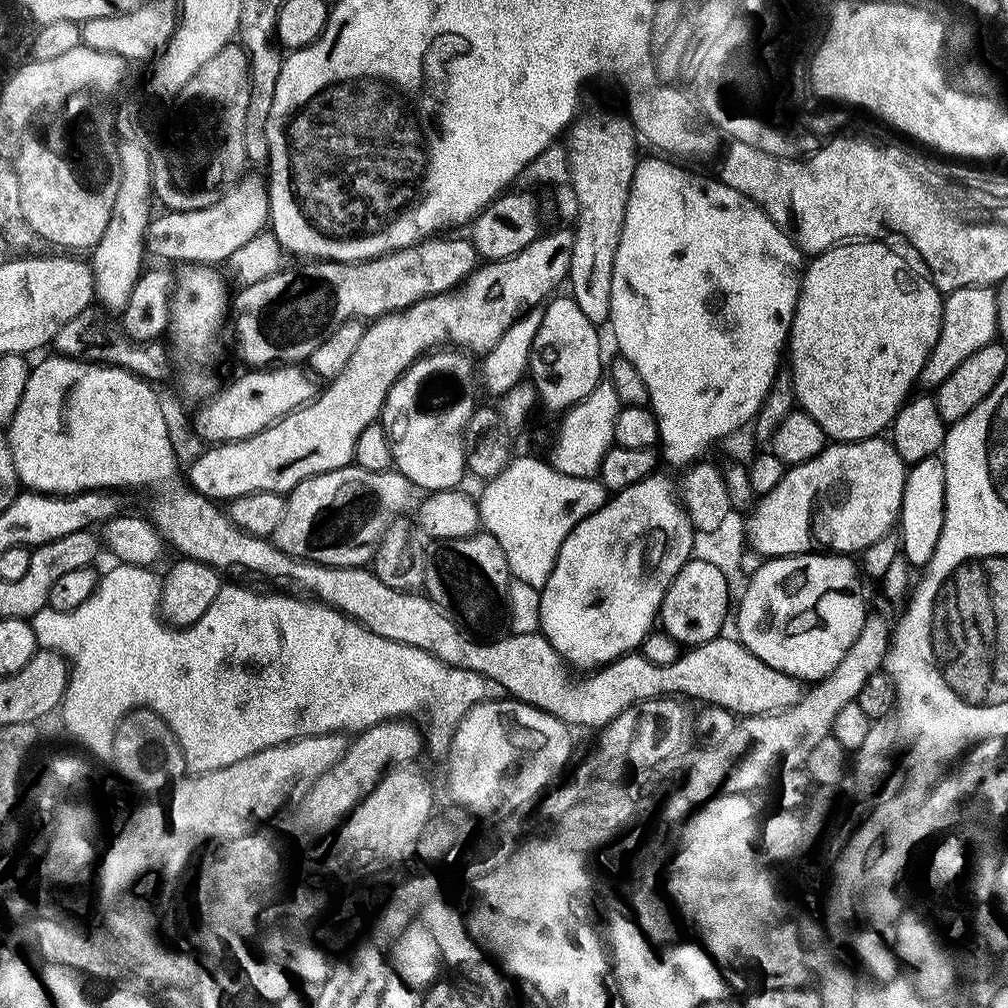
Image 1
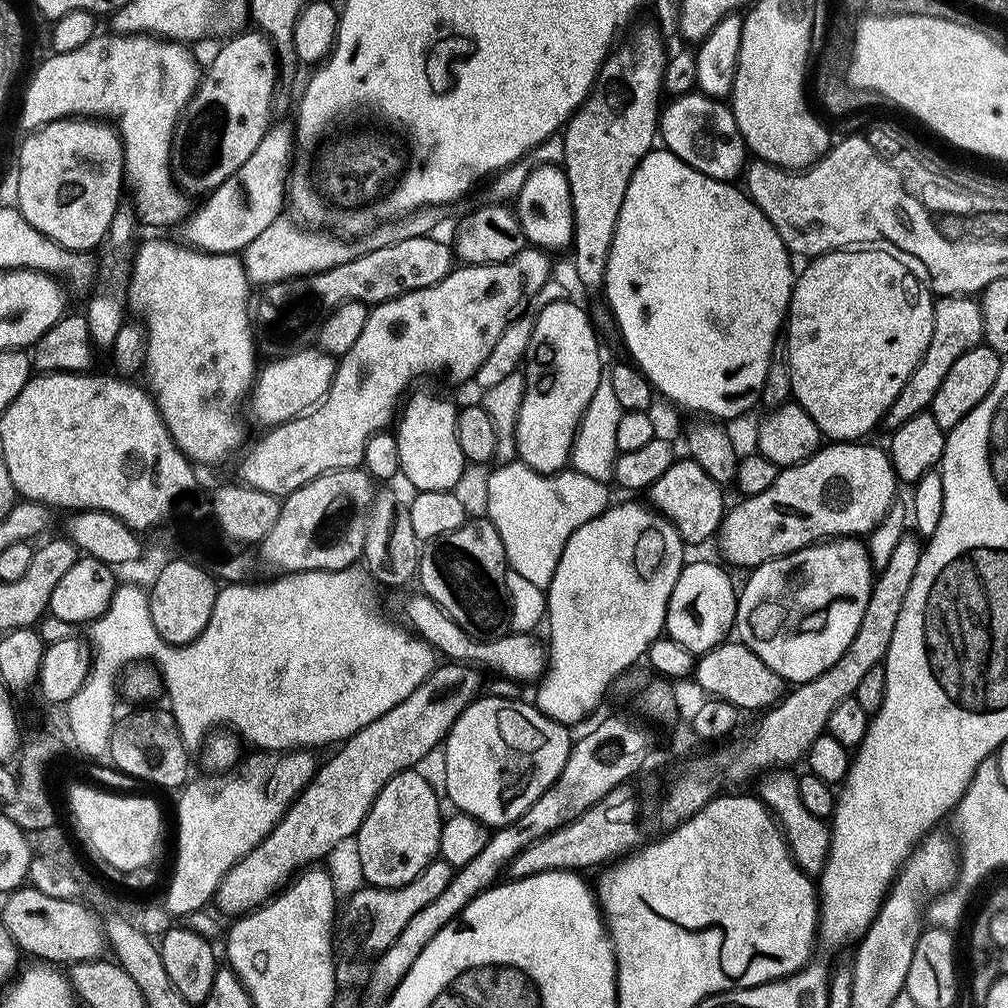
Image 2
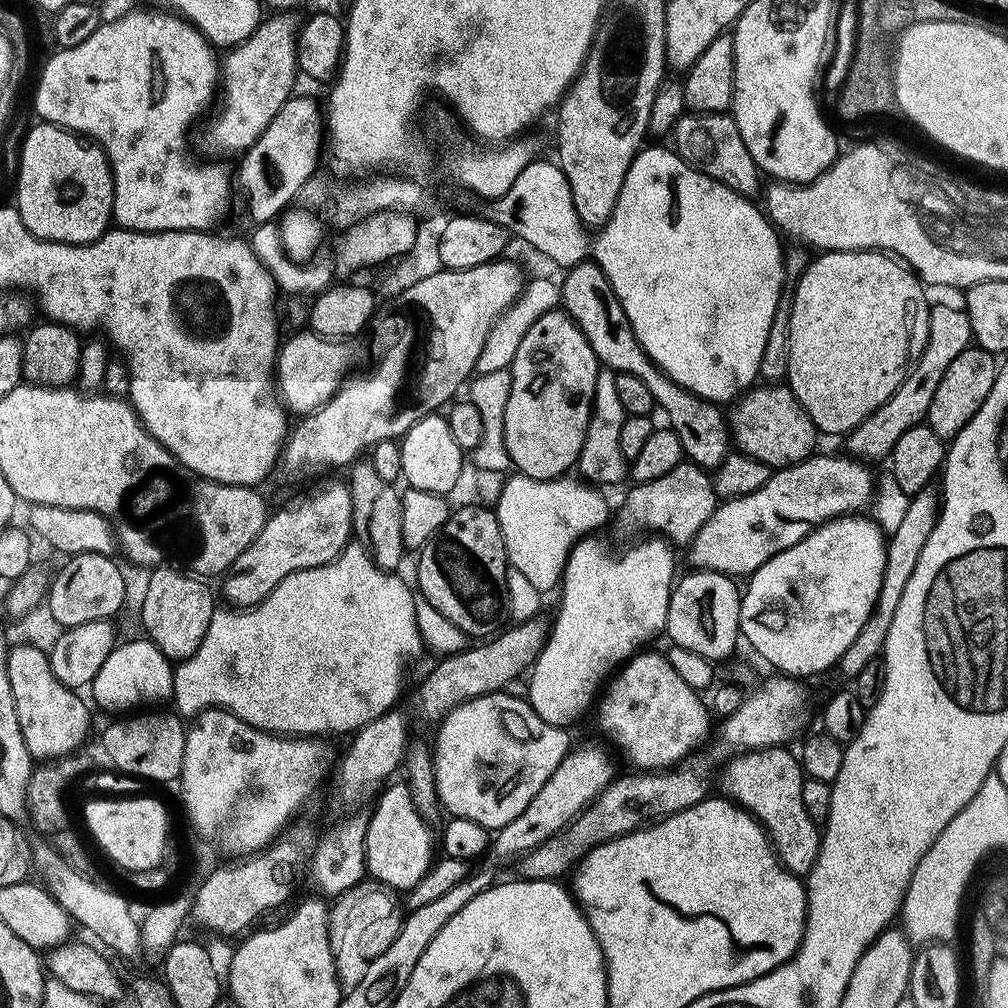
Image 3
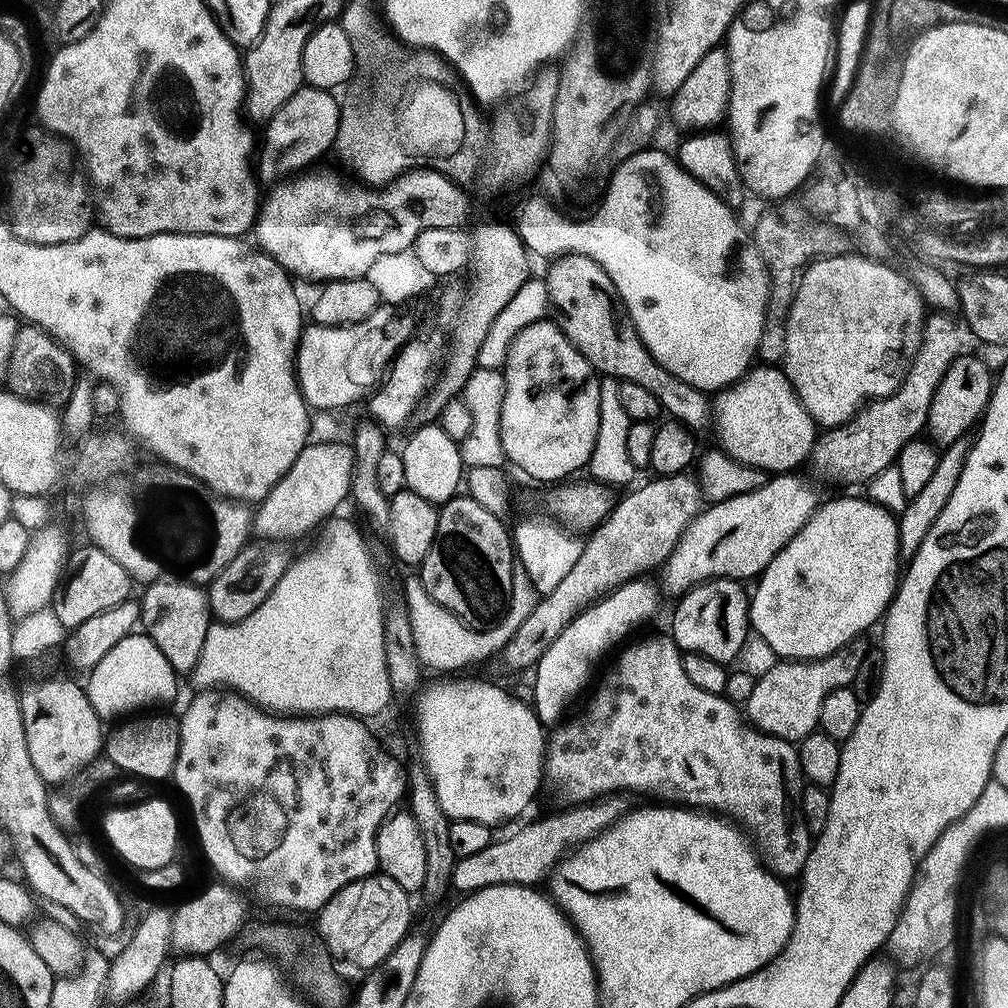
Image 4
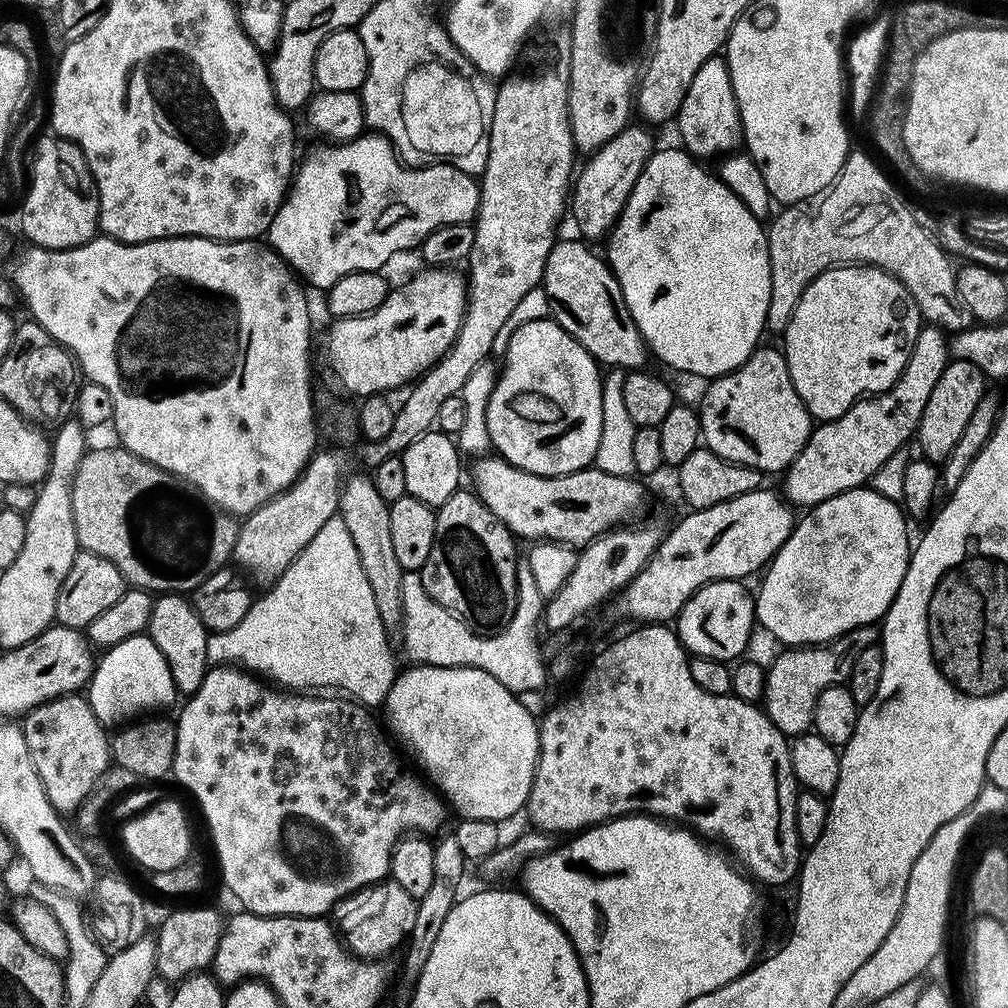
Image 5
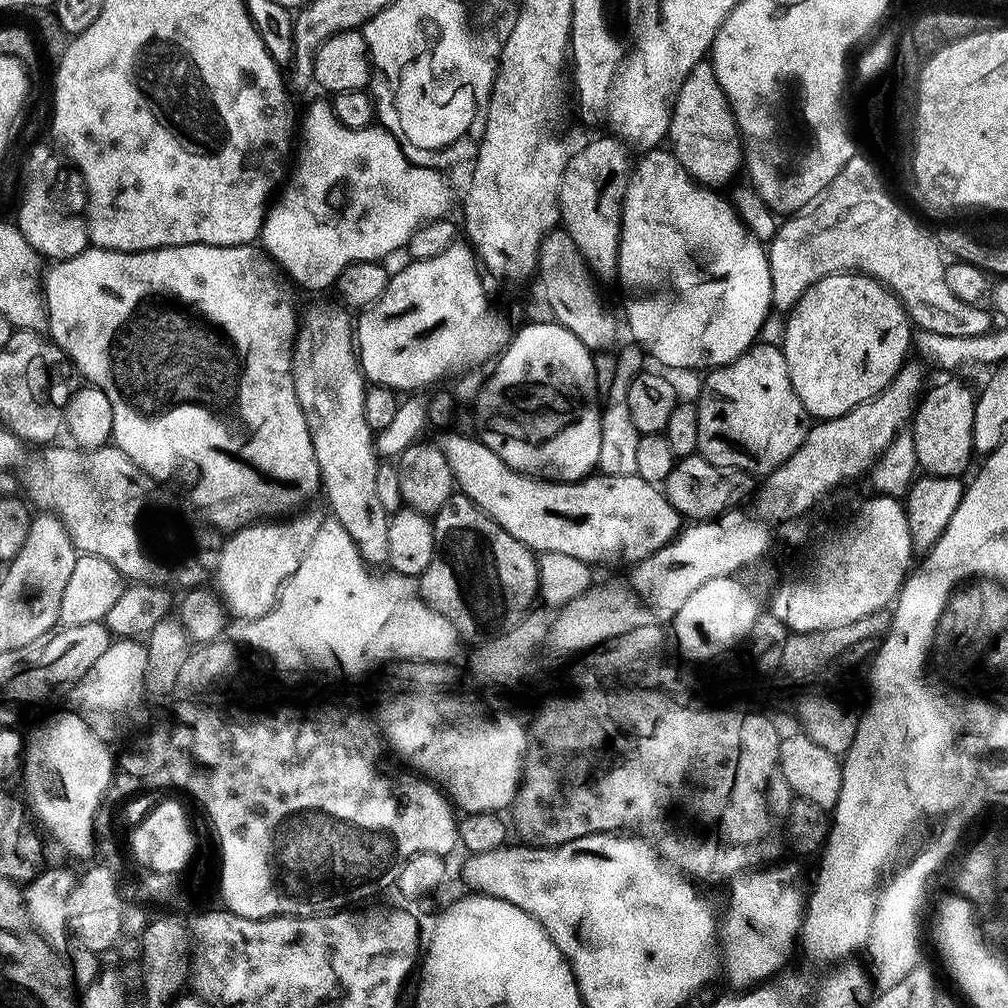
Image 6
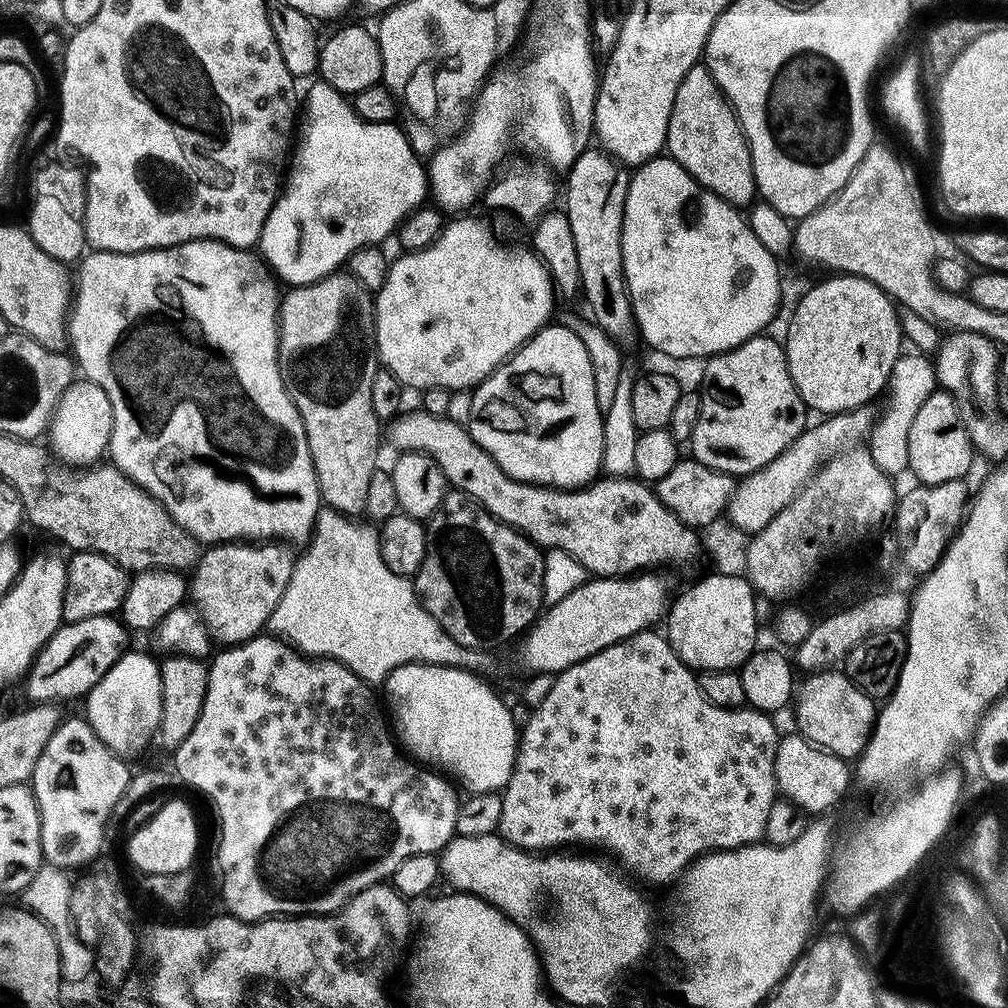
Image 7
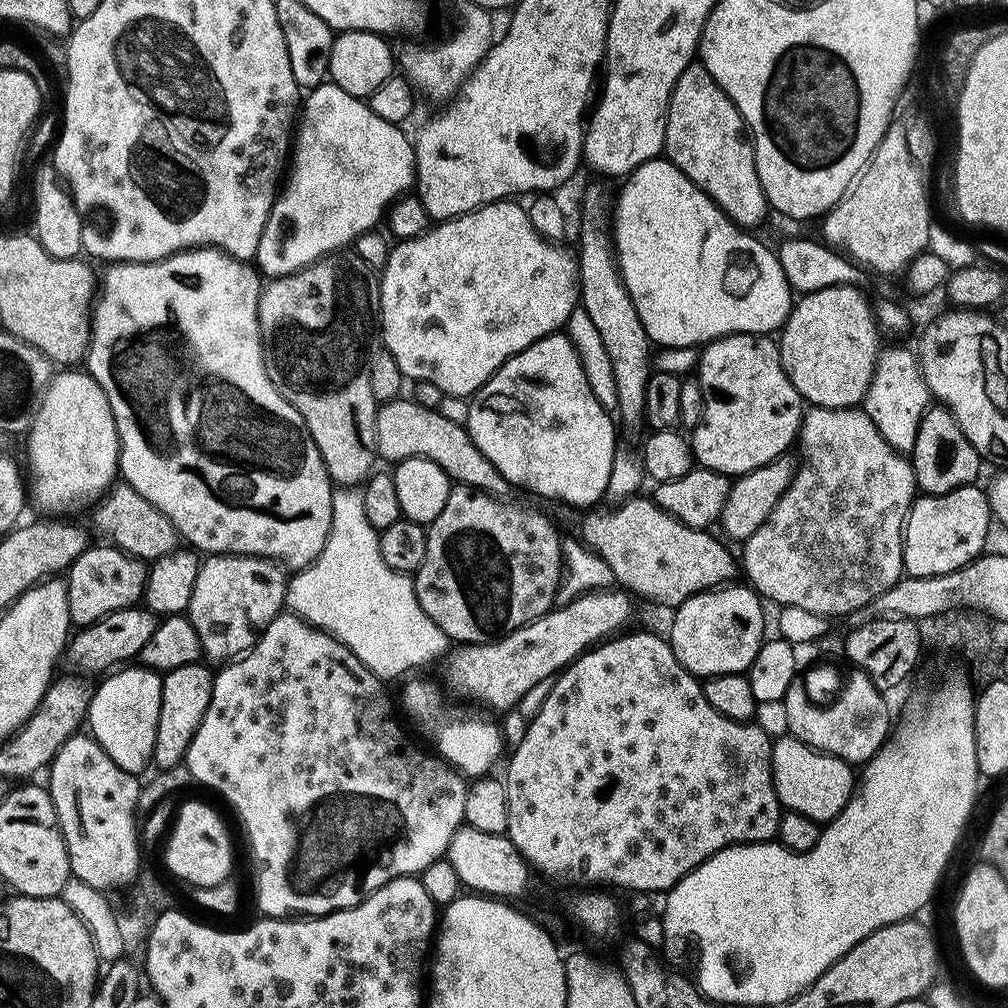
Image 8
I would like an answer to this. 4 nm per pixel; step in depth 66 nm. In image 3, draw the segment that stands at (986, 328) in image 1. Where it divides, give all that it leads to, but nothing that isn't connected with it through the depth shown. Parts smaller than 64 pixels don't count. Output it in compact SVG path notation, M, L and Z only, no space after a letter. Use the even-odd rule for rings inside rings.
M933 303L928 309L928 345L924 347L920 359L912 365L908 377L900 383L898 390L894 390L892 397L878 406L874 414L867 416L855 430L847 433L847 455L861 462L873 462L872 460L880 460L883 456L884 459L891 457L898 438L902 438L906 430L927 421L930 402L934 399L934 393L946 375L950 362L954 362L954 358L958 358L958 354L962 354L962 350L969 348L972 343L970 318L963 307Z

